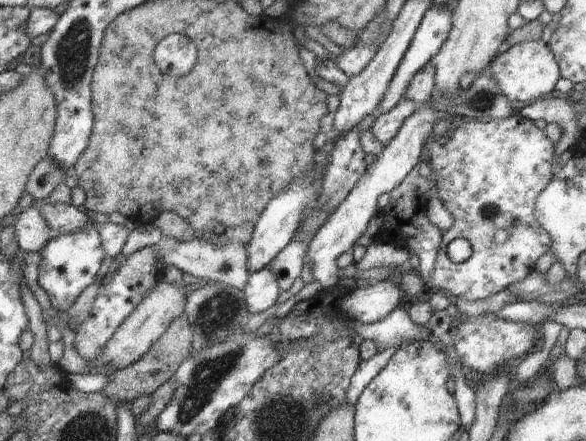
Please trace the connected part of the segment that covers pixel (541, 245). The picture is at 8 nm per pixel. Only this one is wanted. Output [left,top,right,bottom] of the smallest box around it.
[422,113,555,301]

